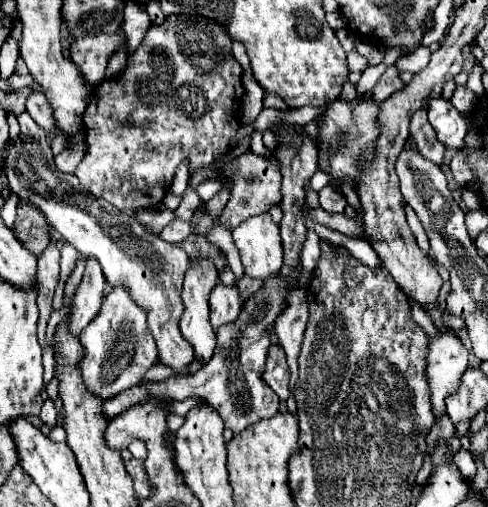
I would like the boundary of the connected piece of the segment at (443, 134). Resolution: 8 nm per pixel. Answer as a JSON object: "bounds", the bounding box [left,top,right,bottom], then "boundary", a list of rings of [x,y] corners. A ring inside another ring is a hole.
{"bounds":[428,96,468,148],"boundary":[[[442,96],[428,102],[428,120],[438,136],[438,140],[448,148],[462,148],[468,124],[464,116]]]}

